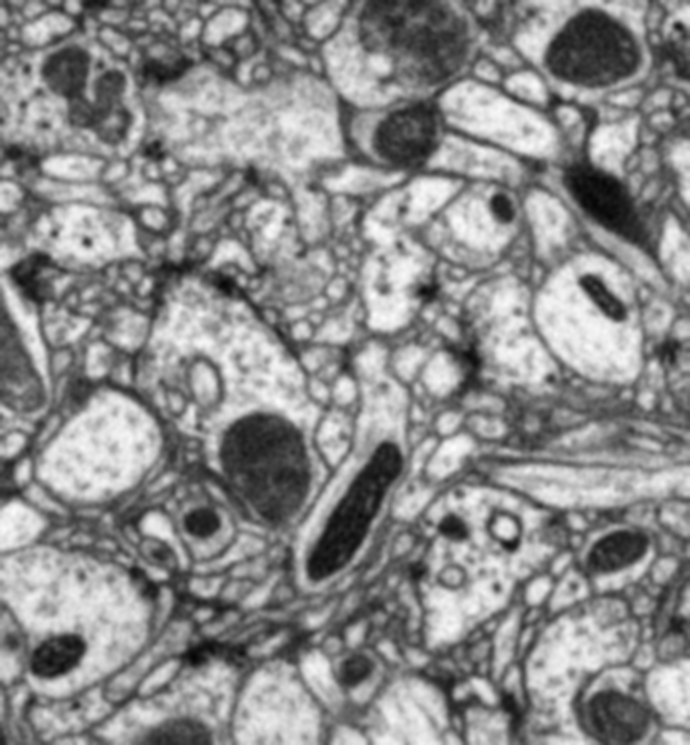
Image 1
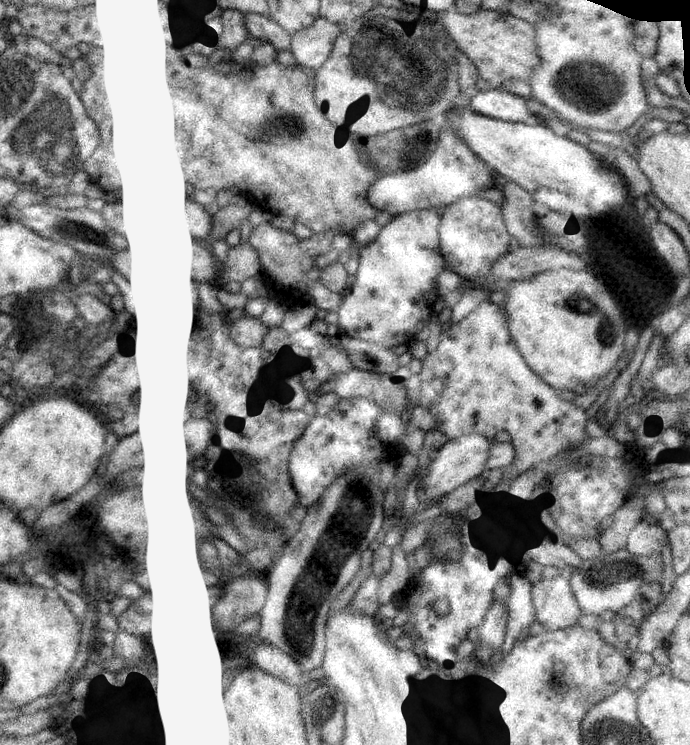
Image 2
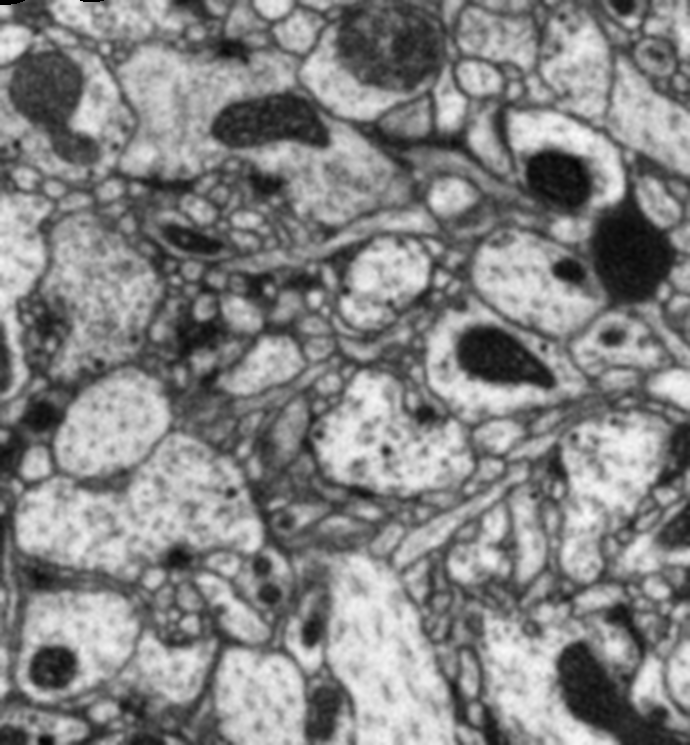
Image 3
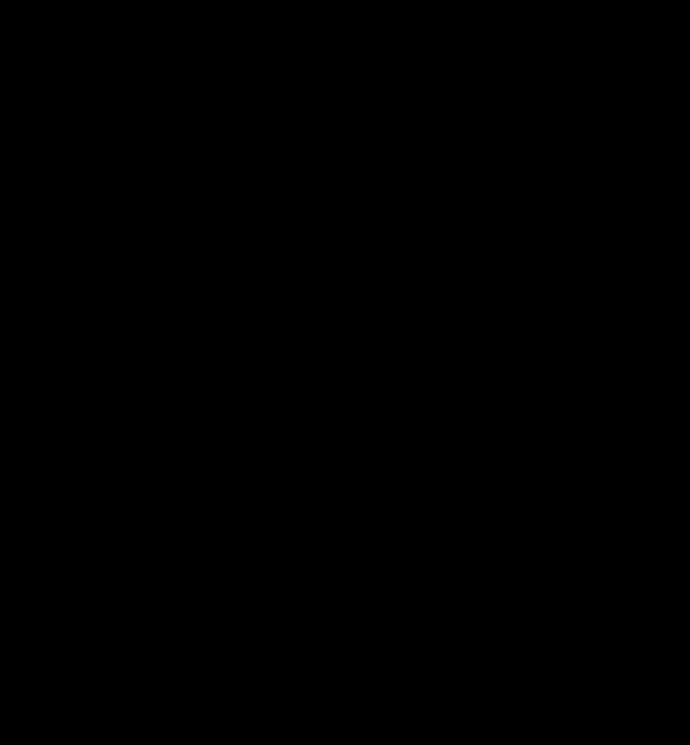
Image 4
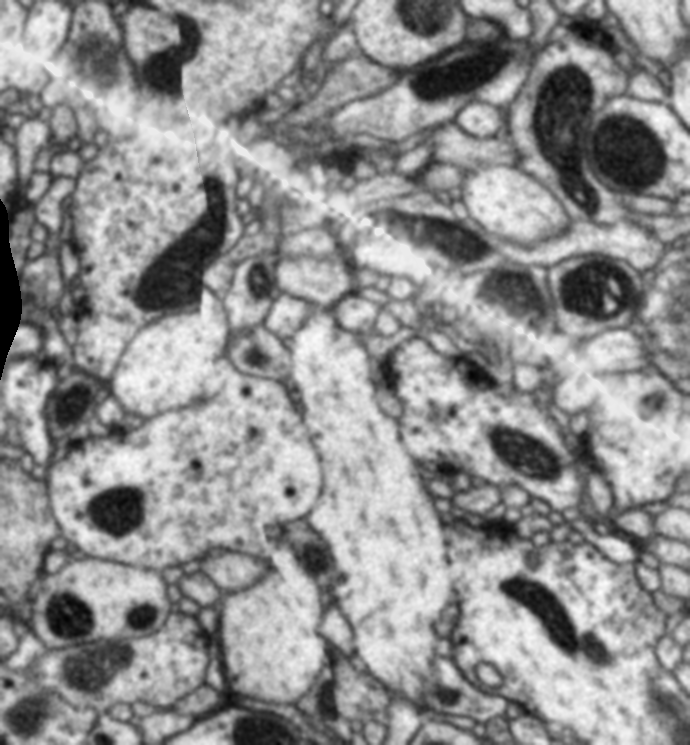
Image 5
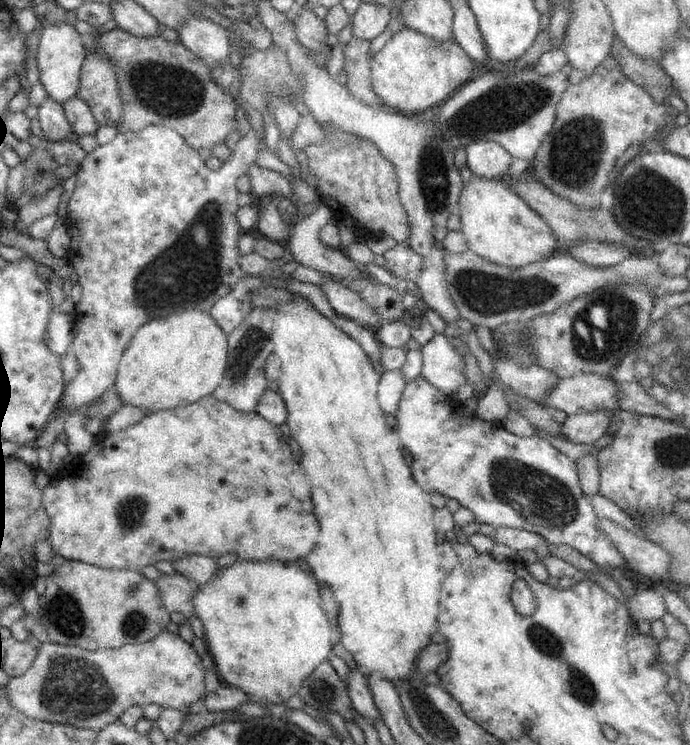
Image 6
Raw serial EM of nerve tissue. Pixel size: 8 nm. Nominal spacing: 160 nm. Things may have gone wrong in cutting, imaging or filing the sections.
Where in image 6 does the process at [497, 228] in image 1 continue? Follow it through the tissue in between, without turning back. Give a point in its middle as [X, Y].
[485, 158]

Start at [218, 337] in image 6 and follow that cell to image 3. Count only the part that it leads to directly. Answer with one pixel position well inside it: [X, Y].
[108, 428]

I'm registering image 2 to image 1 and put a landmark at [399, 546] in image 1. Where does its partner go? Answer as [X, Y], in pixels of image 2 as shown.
[381, 567]

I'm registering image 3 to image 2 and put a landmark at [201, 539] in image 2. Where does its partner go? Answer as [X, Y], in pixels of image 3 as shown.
[212, 528]

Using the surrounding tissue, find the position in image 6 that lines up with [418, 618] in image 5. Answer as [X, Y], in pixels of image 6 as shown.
[426, 655]

